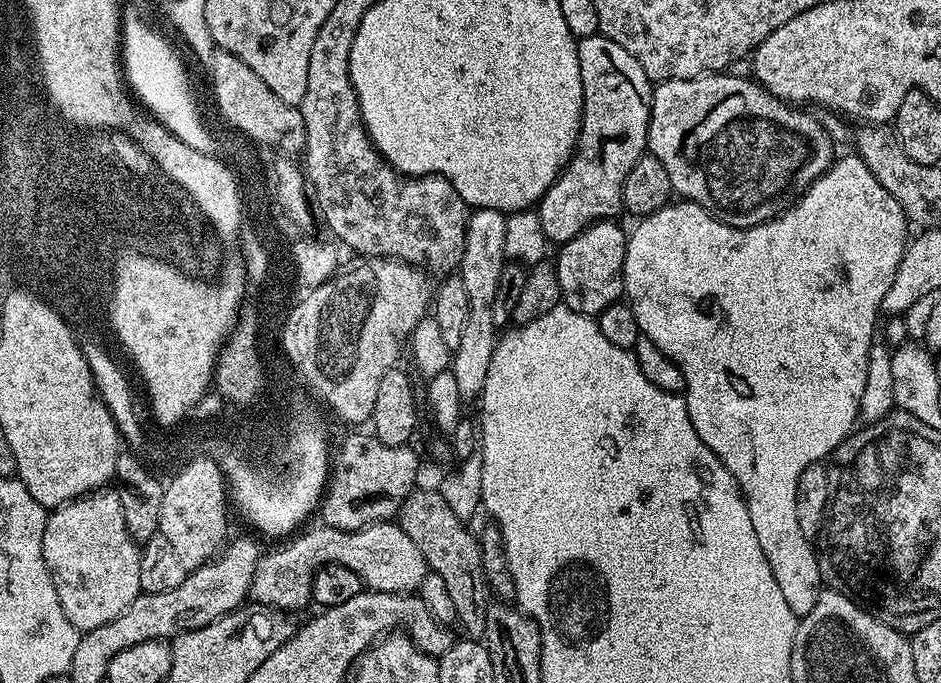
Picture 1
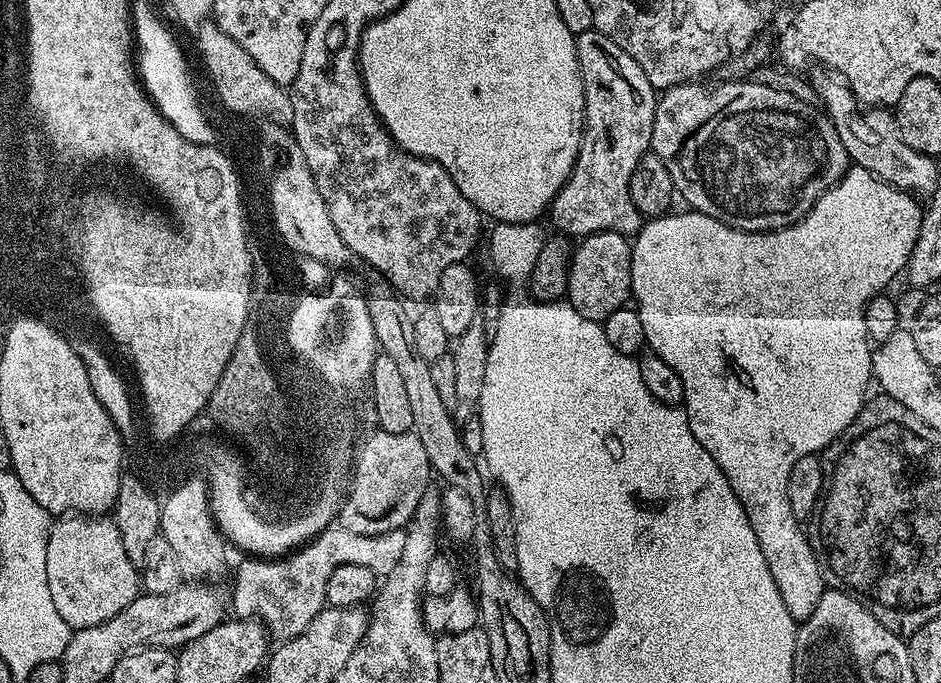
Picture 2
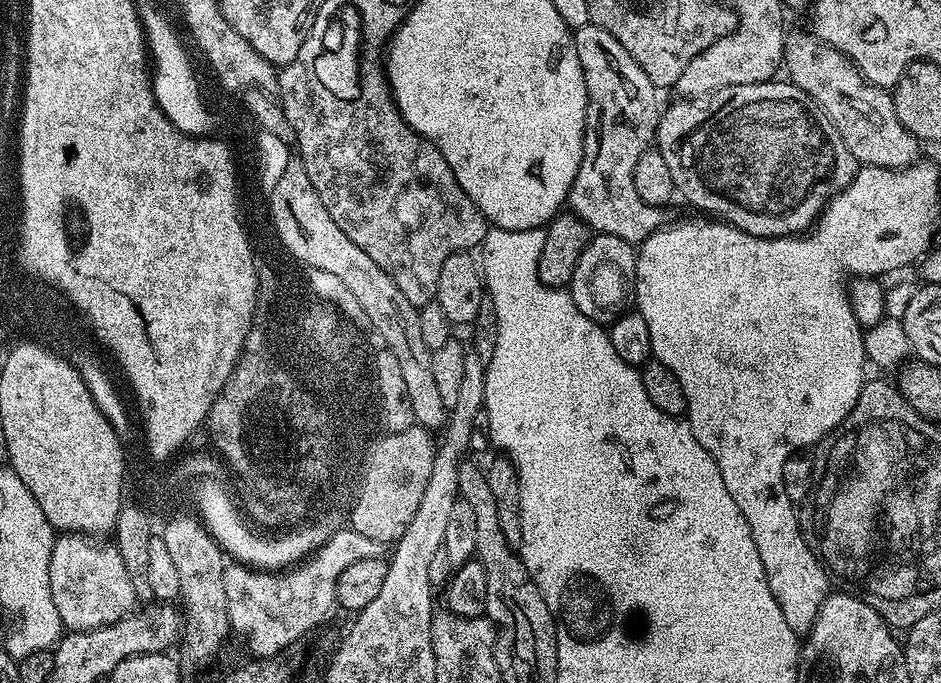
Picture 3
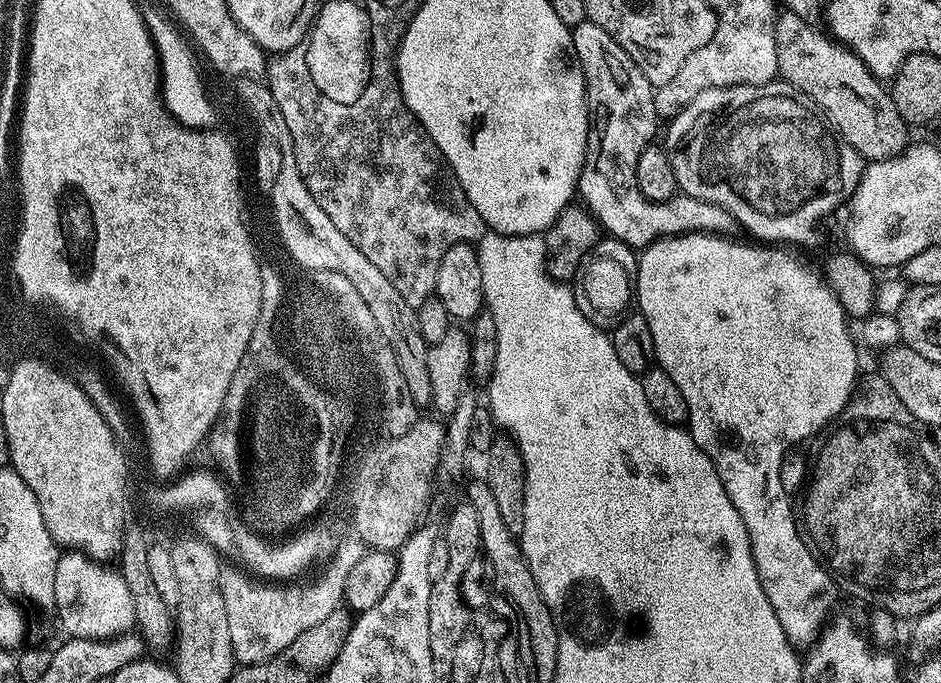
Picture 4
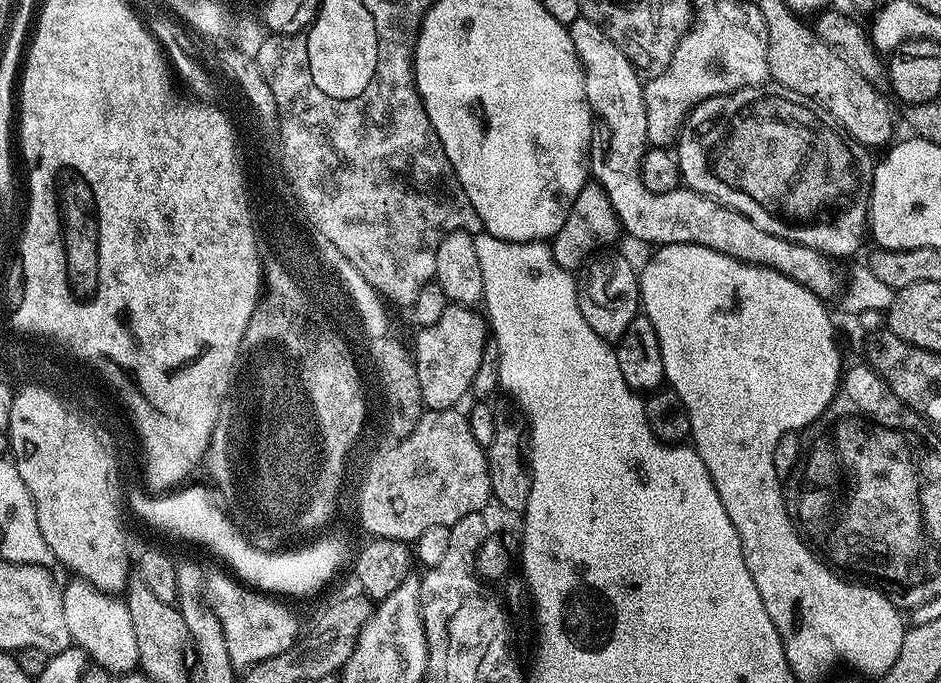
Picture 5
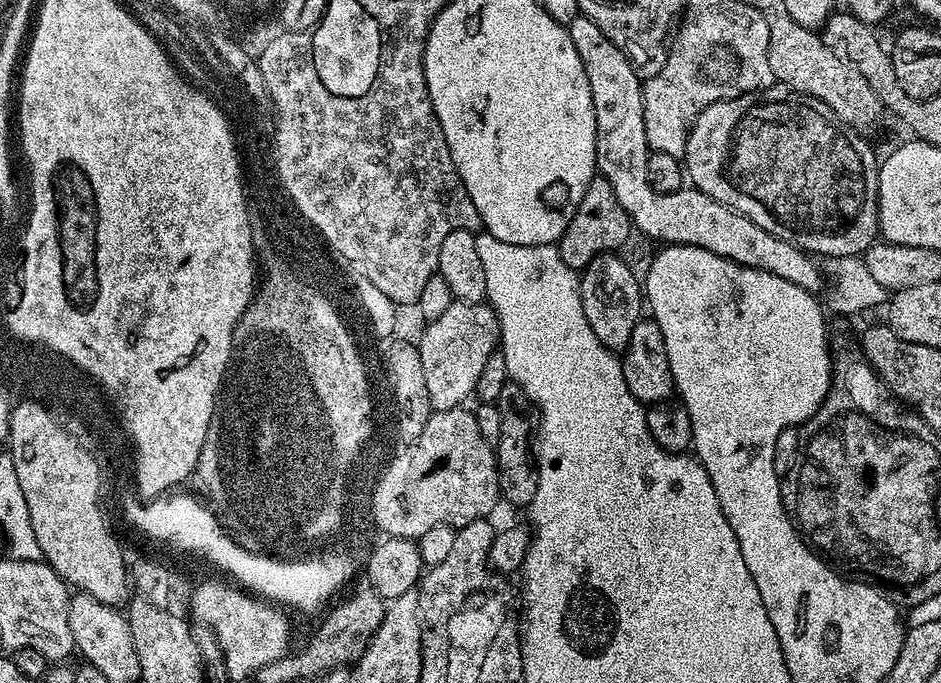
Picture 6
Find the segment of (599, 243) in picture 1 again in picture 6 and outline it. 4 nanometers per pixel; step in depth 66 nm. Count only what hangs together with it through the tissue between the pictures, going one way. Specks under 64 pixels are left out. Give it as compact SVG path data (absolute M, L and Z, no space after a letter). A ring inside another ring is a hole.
M603 252L583 268L579 277L582 310L586 314L586 322L590 322L590 330L594 330L594 338L613 350L627 348L634 326L642 319L642 284L638 276L636 280L631 266L620 254Z

